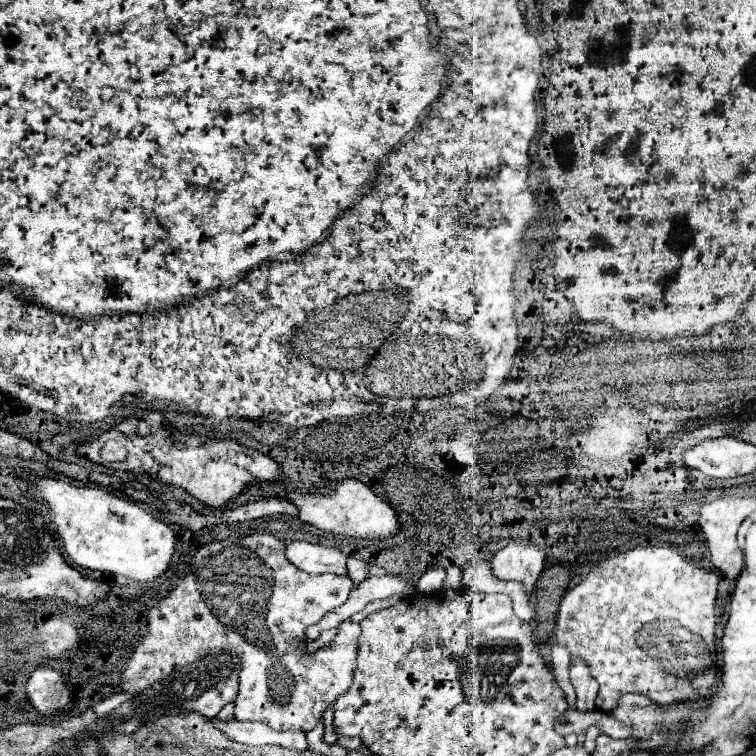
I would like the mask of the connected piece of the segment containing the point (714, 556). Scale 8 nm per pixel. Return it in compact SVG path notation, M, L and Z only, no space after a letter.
M717 498L709 504L703 504L701 508L703 512L699 518L699 526L707 538L713 566L719 568L723 576L737 578L743 570L743 552L737 546L737 528L745 520L745 516L755 508L755 498Z

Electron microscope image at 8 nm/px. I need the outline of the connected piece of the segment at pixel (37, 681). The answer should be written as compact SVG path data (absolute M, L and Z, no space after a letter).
M37 668L29 676L26 692L31 698L31 704L39 712L65 712L71 702L71 692L65 686L63 676L53 668Z

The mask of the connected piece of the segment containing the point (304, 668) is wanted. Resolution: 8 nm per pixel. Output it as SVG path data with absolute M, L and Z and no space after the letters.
M251 534L251 536L243 536L243 538L235 538L235 540L225 540L225 542L209 542L205 546L201 546L197 550L197 554L193 556L193 562L191 562L191 570L189 574L183 578L183 582L171 590L163 600L159 600L155 606L149 608L147 612L147 620L149 620L149 632L137 642L135 646L135 652L131 654L125 670L121 672L121 690L131 694L141 694L143 690L151 688L153 684L159 684L163 680L167 680L175 670L183 668L185 664L191 664L203 656L209 656L209 654L221 654L221 652L227 652L235 658L241 660L241 672L239 672L239 682L241 682L241 692L235 701L234 715L237 720L249 720L249 722L261 722L261 724L267 724L271 730L311 730L315 728L317 720L323 716L323 712L335 702L335 698L343 692L347 692L347 688L351 686L353 682L353 674L355 674L355 658L357 658L358 650L358 637L361 633L360 625L349 619L342 622L337 629L338 635L333 639L333 642L327 648L323 648L315 652L315 654L309 654L307 652L307 638L305 638L305 628L319 622L323 618L323 614L327 614L329 610L337 608L339 604L345 604L349 592L351 592L351 586L353 586L353 580L347 576L335 576L335 574L307 574L299 568L295 568L287 558L285 558L285 548L283 548L283 540L271 536L271 534Z

